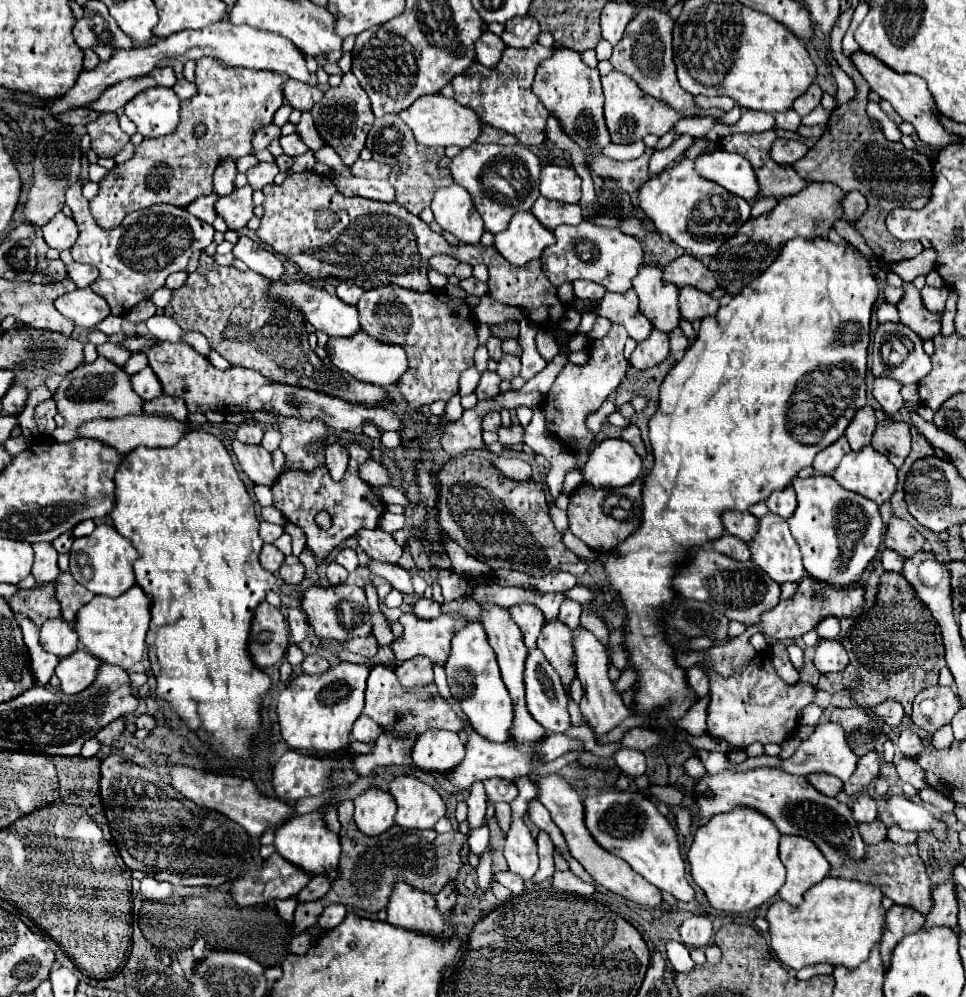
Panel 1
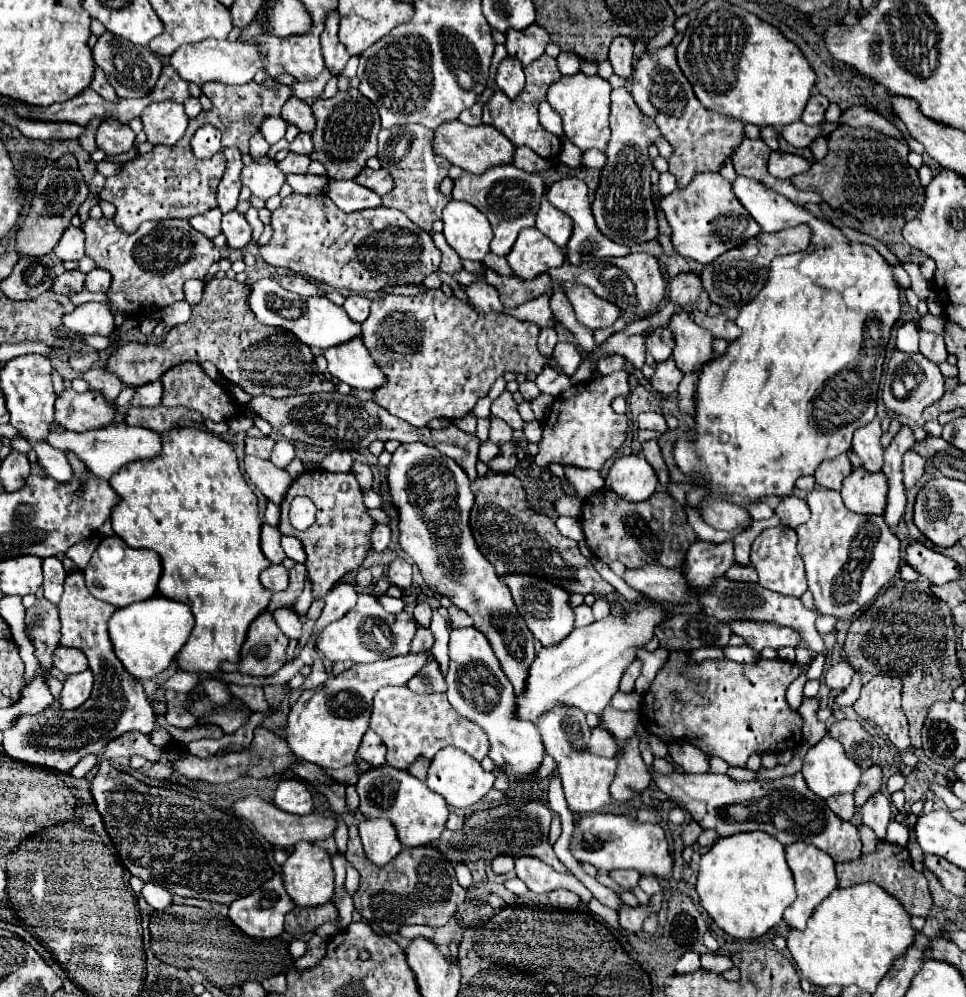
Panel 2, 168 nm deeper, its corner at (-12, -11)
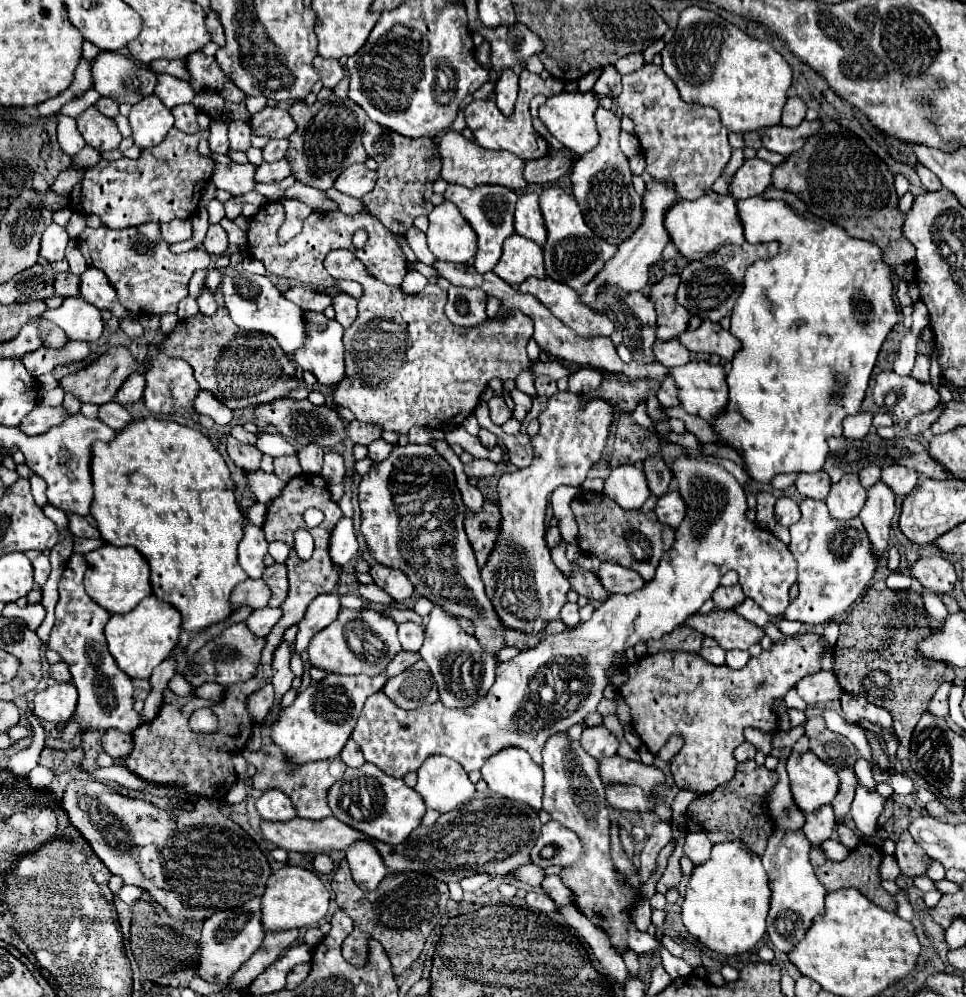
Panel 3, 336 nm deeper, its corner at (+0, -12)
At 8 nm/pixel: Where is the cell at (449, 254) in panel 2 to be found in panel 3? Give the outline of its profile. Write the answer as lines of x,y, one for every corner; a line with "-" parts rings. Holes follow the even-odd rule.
409,228
409,232
405,234
405,238
407,238
407,244
411,246
411,250
415,252
415,256
417,256
417,260
419,262
423,262
423,264
435,264
437,262
437,258
435,258
435,254
429,250
429,246
427,246
427,236
419,230
419,228

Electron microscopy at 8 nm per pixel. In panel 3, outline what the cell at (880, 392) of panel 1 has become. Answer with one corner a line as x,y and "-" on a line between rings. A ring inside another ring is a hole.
879,480
873,488
867,490
867,502
861,510
859,518
863,526
869,530
869,540
873,542
873,552
883,556
889,546
889,526
895,514
895,494
889,486

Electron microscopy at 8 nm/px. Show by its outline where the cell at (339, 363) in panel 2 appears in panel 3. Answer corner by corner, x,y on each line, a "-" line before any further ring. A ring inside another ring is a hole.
307,312
309,316
309,342
293,354
299,368
315,374
323,386
335,386
345,376
345,350
343,328
337,320
325,318
325,314

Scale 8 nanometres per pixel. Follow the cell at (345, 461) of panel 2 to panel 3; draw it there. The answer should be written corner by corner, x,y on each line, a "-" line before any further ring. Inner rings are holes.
307,446
299,450
299,462
305,474
321,474
325,452
319,446

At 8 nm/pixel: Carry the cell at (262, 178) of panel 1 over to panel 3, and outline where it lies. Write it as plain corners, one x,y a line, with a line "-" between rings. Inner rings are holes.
237,162
229,166
215,164
215,172
211,180
219,190
227,190
231,196
243,196
257,186
255,170
257,166
253,164
237,164

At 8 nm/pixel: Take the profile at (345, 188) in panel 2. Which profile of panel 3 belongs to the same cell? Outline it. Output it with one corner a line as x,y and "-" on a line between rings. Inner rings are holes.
297,182
295,186
287,188
283,198
297,198
297,200
305,202
307,206
311,206
313,210
321,210
321,212
335,212
339,208
339,204
335,200
331,200
325,192
305,186
303,182

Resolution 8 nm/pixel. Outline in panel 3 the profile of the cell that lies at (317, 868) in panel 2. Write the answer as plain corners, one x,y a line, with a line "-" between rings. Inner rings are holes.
287,864
275,870
267,880
267,888
261,898
263,926
267,932
275,932
275,930
289,930
289,928
303,928
317,924
327,914
329,898
331,898
329,890
315,872

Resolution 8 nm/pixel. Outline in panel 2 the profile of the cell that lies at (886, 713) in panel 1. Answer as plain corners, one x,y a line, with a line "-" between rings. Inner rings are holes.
873,677
861,687
861,695
853,703
853,709
861,719
881,727
895,747
909,747
909,725
901,709
901,687
897,685
901,685
899,677

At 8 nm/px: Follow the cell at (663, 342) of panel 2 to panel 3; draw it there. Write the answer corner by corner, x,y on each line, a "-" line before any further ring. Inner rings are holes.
675,338
669,342
653,344
653,354
655,354
655,360
667,368
683,366
691,358
691,352

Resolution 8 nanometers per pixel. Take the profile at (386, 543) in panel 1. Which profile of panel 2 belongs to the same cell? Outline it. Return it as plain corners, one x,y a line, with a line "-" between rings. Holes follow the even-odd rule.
395,559
389,563
389,581
401,589
411,587
411,563
405,559

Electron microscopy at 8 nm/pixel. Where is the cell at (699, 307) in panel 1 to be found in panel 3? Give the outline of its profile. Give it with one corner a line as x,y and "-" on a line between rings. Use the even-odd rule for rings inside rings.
703,320
701,326
695,330
681,332
679,340
691,352
709,352
725,360
731,360
741,348
739,340
733,334
729,334
729,330
723,330
717,322
711,320

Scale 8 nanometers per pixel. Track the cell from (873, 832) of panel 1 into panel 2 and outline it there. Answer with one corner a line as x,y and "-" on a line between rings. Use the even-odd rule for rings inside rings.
859,825
859,837
861,837
861,841
863,841
863,853
871,853
871,851
875,851
879,839
877,839
877,835
875,835
869,827

